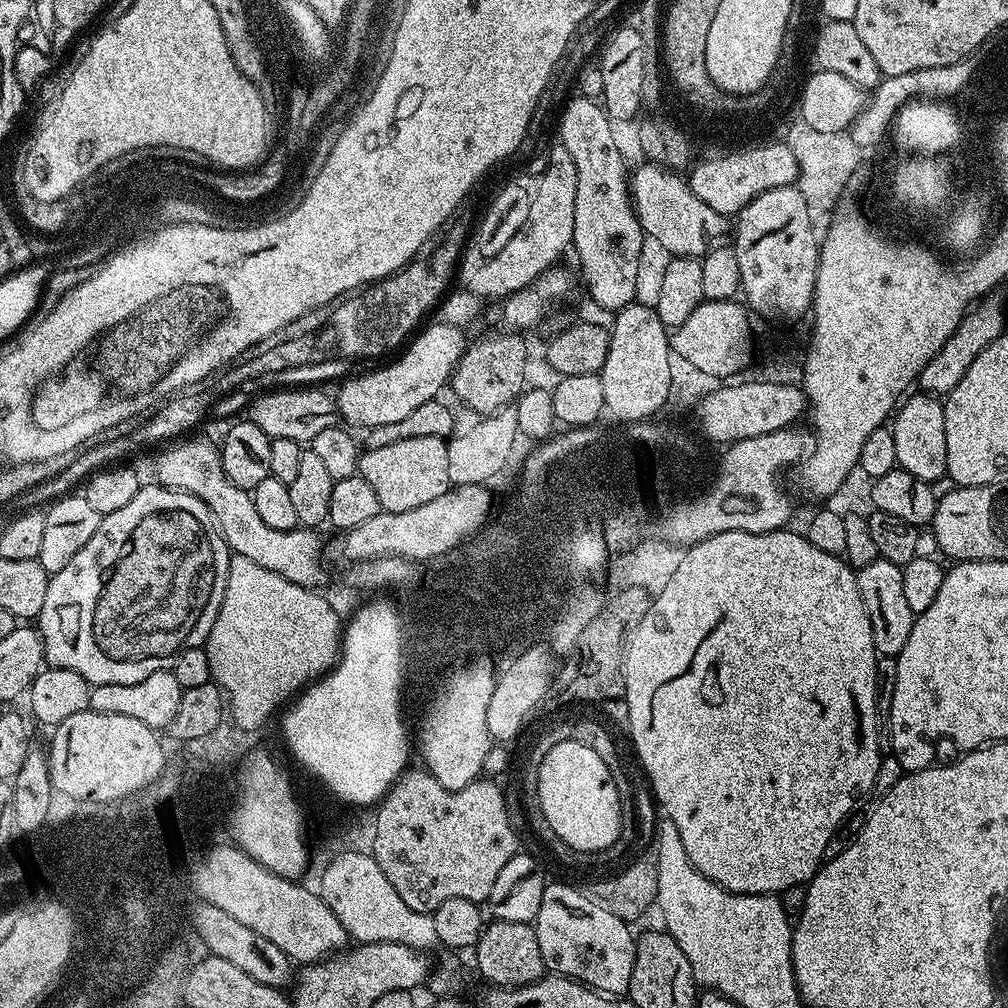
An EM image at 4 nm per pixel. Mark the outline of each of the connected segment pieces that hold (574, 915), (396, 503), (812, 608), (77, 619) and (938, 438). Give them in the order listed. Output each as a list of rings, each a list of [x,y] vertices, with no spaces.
[[[545,883],[542,906],[538,906],[534,927],[544,967],[549,973],[569,976],[617,998],[627,993],[630,974],[634,974],[637,937],[632,936],[632,928],[627,923],[590,902],[579,887]]]
[[[443,436],[434,438],[406,438],[402,442],[390,442],[390,446],[368,448],[360,453],[360,467],[358,474],[366,478],[366,482],[374,489],[381,509],[385,512],[402,512],[404,510],[418,510],[428,502],[434,502],[446,494],[450,487],[450,450],[448,440]]]
[[[781,530],[781,531],[778,531],[778,532],[763,532],[763,533],[762,533],[762,534],[750,534],[750,533],[749,533],[749,532],[727,532],[727,533],[726,533],[726,534],[714,534],[714,535],[713,535],[713,536],[711,536],[711,537],[710,537],[710,538],[706,538],[706,539],[705,539],[705,540],[703,540],[703,541],[702,541],[702,542],[698,542],[698,543],[697,543],[697,544],[694,544],[694,545],[691,545],[691,547],[689,547],[689,548],[688,548],[688,549],[687,549],[687,551],[685,551],[685,553],[684,553],[684,557],[683,557],[683,558],[682,558],[682,562],[681,562],[681,563],[679,563],[679,567],[678,567],[678,570],[677,570],[677,571],[675,571],[675,573],[674,573],[674,576],[673,576],[673,577],[672,577],[672,579],[671,579],[671,580],[670,580],[670,582],[669,582],[669,583],[667,583],[667,585],[666,585],[666,588],[665,588],[665,589],[664,589],[664,590],[662,590],[662,592],[661,592],[661,593],[660,593],[660,594],[658,594],[658,595],[657,595],[657,596],[653,596],[653,597],[652,597],[652,605],[651,605],[651,606],[650,606],[650,608],[649,608],[649,612],[648,612],[648,613],[646,613],[646,615],[645,615],[645,617],[644,617],[644,618],[642,618],[642,622],[640,622],[640,623],[638,623],[638,626],[637,626],[637,627],[636,627],[636,628],[635,628],[635,629],[633,629],[633,630],[632,630],[632,631],[631,631],[631,633],[630,633],[630,635],[629,635],[629,636],[628,636],[628,637],[627,637],[627,641],[626,641],[626,647],[625,647],[625,648],[624,648],[624,650],[623,650],[623,656],[624,656],[624,665],[623,665],[623,670],[624,670],[624,678],[625,678],[625,692],[624,692],[624,696],[623,696],[623,699],[622,699],[622,700],[623,700],[623,701],[624,701],[624,702],[626,702],[626,703],[629,703],[629,704],[630,704],[630,705],[631,705],[631,706],[632,706],[632,707],[634,707],[634,726],[635,726],[635,727],[636,727],[636,736],[637,736],[637,742],[636,742],[636,744],[640,744],[640,745],[642,745],[642,758],[641,758],[641,769],[642,769],[642,772],[643,772],[643,774],[644,774],[644,776],[645,776],[645,777],[646,777],[646,780],[647,780],[647,783],[648,783],[648,784],[649,784],[649,785],[650,785],[650,784],[651,784],[651,783],[652,783],[652,792],[653,792],[653,794],[654,794],[654,795],[656,795],[656,800],[657,800],[657,802],[658,802],[658,803],[660,803],[660,808],[661,808],[661,810],[662,810],[662,811],[664,811],[664,812],[661,812],[661,813],[663,813],[663,815],[664,815],[664,816],[665,816],[665,817],[666,817],[666,819],[668,819],[668,820],[669,820],[669,821],[670,821],[670,822],[674,822],[674,826],[678,826],[678,835],[679,835],[679,836],[680,836],[680,837],[681,837],[681,838],[682,838],[682,846],[686,846],[686,858],[690,858],[690,862],[691,862],[691,863],[692,863],[692,865],[694,865],[694,867],[695,867],[695,868],[697,868],[697,869],[698,869],[698,870],[699,870],[699,871],[700,871],[700,872],[701,872],[701,873],[702,873],[702,875],[704,875],[704,876],[705,876],[705,877],[706,877],[706,878],[710,878],[710,879],[711,879],[711,880],[713,880],[713,881],[714,881],[714,882],[715,882],[715,883],[716,883],[716,884],[717,884],[717,885],[718,885],[718,886],[722,886],[722,887],[723,887],[723,888],[725,888],[725,889],[726,889],[726,891],[727,891],[727,892],[737,892],[737,893],[738,893],[738,894],[746,894],[746,895],[747,895],[747,896],[767,896],[767,895],[769,895],[769,894],[781,894],[781,893],[780,893],[780,892],[784,892],[784,891],[786,891],[786,890],[787,890],[787,888],[796,888],[796,887],[798,887],[798,888],[797,888],[797,889],[799,889],[799,888],[800,888],[800,887],[801,887],[801,886],[804,886],[804,885],[807,885],[807,883],[808,883],[808,881],[809,881],[809,880],[811,880],[811,879],[812,879],[812,877],[813,877],[813,876],[815,876],[815,875],[816,875],[816,872],[817,872],[817,871],[818,871],[818,869],[819,869],[819,868],[820,868],[820,866],[821,866],[821,863],[822,863],[822,861],[823,861],[823,860],[824,860],[824,859],[825,859],[825,856],[824,856],[824,851],[826,851],[826,850],[827,850],[827,848],[828,848],[828,843],[830,843],[830,842],[831,842],[831,840],[832,840],[832,835],[834,835],[834,834],[835,834],[835,832],[836,832],[836,827],[838,827],[838,826],[839,826],[839,824],[840,824],[840,823],[842,823],[842,822],[843,822],[843,820],[844,820],[844,819],[846,819],[846,818],[847,818],[847,816],[848,816],[848,815],[850,815],[850,814],[851,814],[851,812],[852,812],[852,807],[854,807],[854,806],[855,806],[855,804],[856,804],[856,803],[858,803],[858,802],[859,802],[859,800],[860,800],[860,799],[862,799],[862,798],[863,798],[863,796],[864,796],[864,795],[866,795],[866,794],[867,794],[867,792],[868,792],[868,791],[870,791],[870,790],[871,790],[871,791],[873,791],[873,789],[875,789],[875,788],[876,788],[876,775],[877,775],[877,774],[878,774],[878,766],[879,766],[879,765],[880,765],[880,762],[881,762],[881,759],[882,759],[882,751],[881,751],[881,752],[880,752],[880,732],[881,732],[881,736],[882,736],[882,728],[881,728],[881,725],[880,725],[880,728],[879,728],[879,726],[878,726],[878,725],[876,725],[876,720],[877,720],[877,721],[878,721],[878,713],[877,713],[877,710],[876,710],[876,657],[877,657],[877,655],[878,655],[878,653],[877,653],[877,651],[876,651],[876,647],[875,647],[875,646],[874,646],[874,634],[873,634],[873,633],[872,633],[872,627],[871,627],[871,626],[870,626],[870,618],[869,618],[869,617],[868,617],[868,615],[867,615],[867,614],[866,614],[866,606],[865,606],[865,605],[864,605],[864,603],[863,603],[863,602],[862,602],[862,594],[861,594],[861,593],[860,593],[860,591],[859,591],[859,590],[858,590],[858,582],[857,582],[857,581],[856,581],[856,572],[855,572],[855,571],[854,571],[854,570],[853,570],[853,569],[852,569],[852,568],[851,568],[851,567],[850,567],[850,565],[848,565],[848,564],[847,564],[847,563],[846,563],[846,562],[845,562],[845,561],[844,561],[844,560],[843,560],[843,559],[841,559],[841,557],[839,557],[839,556],[831,556],[831,555],[830,555],[830,554],[826,554],[826,550],[818,550],[818,546],[814,546],[814,545],[813,545],[813,544],[812,544],[812,543],[811,543],[811,542],[810,542],[810,541],[809,541],[809,540],[808,540],[808,538],[807,538],[807,535],[804,535],[804,534],[801,534],[801,533],[800,533],[800,536],[799,536],[799,534],[798,534],[798,533],[796,533],[796,532],[788,532],[788,531],[789,531],[789,530]]]
[[[142,486],[138,494],[134,494],[133,500],[122,506],[122,510],[114,510],[114,514],[103,517],[98,530],[94,530],[94,538],[90,538],[90,542],[86,542],[86,546],[82,546],[82,550],[78,550],[78,554],[70,558],[70,563],[62,566],[62,570],[51,573],[46,586],[46,602],[42,602],[42,610],[38,617],[38,631],[44,644],[44,659],[53,668],[65,668],[74,670],[74,674],[82,674],[82,678],[86,678],[86,682],[93,686],[130,686],[134,682],[142,682],[142,678],[150,678],[150,674],[171,669],[172,659],[183,648],[199,648],[207,641],[214,626],[214,618],[218,618],[218,610],[222,606],[230,549],[220,532],[219,524],[212,517],[212,509],[206,506],[206,502],[190,495],[189,492],[178,492],[174,488],[163,486],[155,487]]]
[[[931,394],[919,395],[909,395],[895,409],[894,419],[891,421],[890,427],[894,434],[896,463],[905,472],[914,474],[914,478],[918,478],[919,480],[937,482],[936,480],[941,479],[943,481],[948,470],[946,466],[944,406],[937,397]]]

